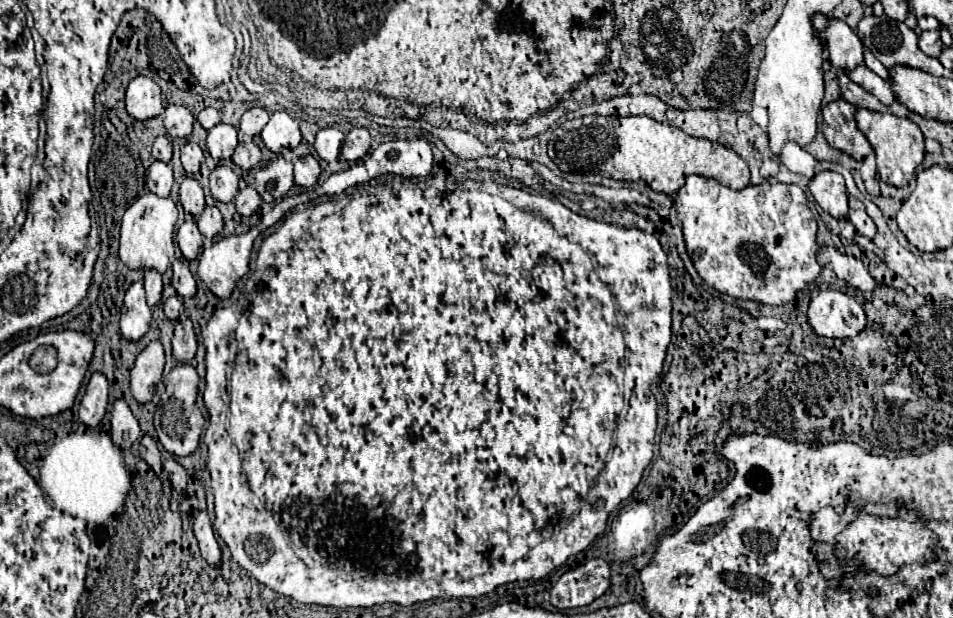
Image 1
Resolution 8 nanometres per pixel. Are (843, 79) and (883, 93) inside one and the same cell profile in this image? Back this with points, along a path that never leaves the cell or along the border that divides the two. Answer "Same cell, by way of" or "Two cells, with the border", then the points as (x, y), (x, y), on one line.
Two cells, with the border (847, 72), (848, 77), (854, 83), (857, 83), (862, 89), (874, 95), (882, 105), (889, 107)

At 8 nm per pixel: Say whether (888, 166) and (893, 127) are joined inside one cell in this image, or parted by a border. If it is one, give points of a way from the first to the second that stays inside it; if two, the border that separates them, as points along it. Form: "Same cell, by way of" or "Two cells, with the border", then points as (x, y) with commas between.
Same cell, by way of (899, 147)

